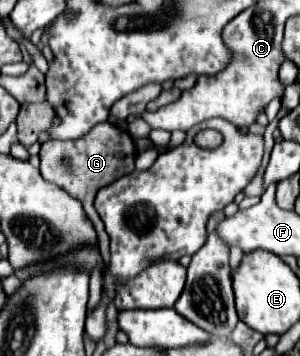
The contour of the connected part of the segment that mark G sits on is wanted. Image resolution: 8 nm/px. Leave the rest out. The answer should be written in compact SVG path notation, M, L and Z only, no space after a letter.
M110 122L94 126L82 140L48 140L42 144L40 150L40 174L44 180L58 184L62 190L66 190L72 198L78 198L84 206L86 216L94 224L98 232L98 248L108 264L108 234L104 230L104 224L94 208L94 198L96 192L120 176L126 176L128 172L134 170L134 160L136 160L136 146L134 140L126 130L120 130L112 126Z

